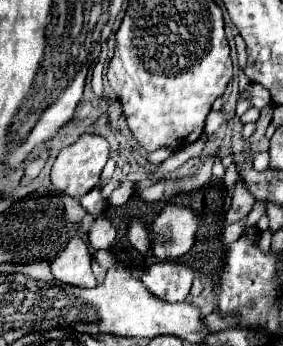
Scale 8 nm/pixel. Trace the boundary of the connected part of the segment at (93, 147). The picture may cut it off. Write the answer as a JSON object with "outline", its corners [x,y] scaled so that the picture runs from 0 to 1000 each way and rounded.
{"outline":[[[290,387],[276,410],[212,434],[184,480],[184,532],[240,566],[283,578],[353,526],[353,497],[389,451],[389,422],[360,393]]]}

